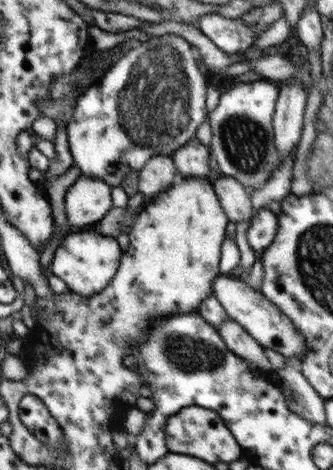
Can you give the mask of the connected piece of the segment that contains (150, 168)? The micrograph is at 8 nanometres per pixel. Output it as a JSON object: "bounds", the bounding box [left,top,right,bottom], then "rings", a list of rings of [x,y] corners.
{"bounds":[138,156,179,195],"rings":[[[152,156],[139,169],[138,189],[143,195],[156,195],[168,189],[179,178],[177,167],[169,156]]]}

